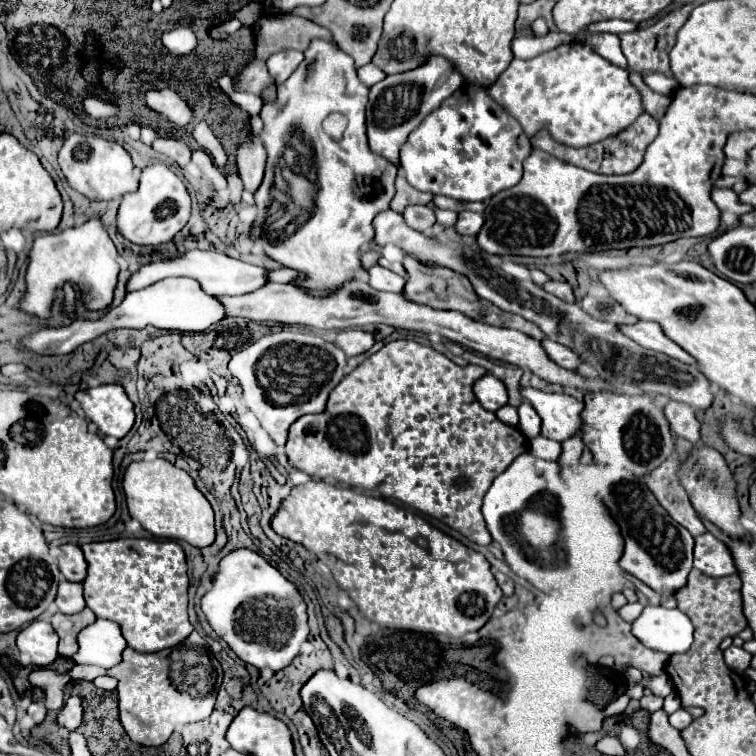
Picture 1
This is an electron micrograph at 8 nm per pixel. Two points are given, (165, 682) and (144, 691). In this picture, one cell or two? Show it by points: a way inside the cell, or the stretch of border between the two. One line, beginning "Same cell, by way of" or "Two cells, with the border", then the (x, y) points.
Same cell, by way of (165, 683)

